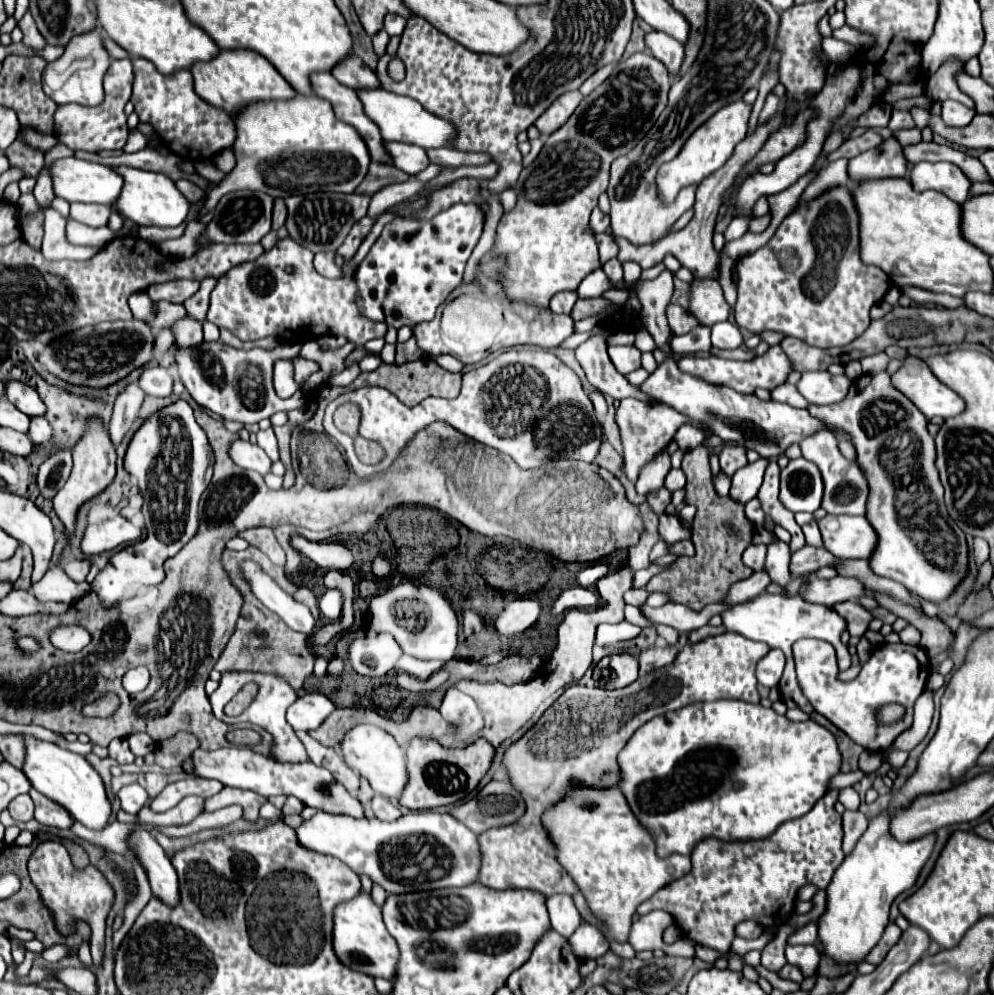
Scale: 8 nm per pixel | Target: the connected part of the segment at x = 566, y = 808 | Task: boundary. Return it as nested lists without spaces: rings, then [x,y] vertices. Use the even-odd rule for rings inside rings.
[[[617,788],[611,792],[575,792],[563,804],[555,804],[549,814],[545,812],[543,824],[547,824],[551,840],[557,844],[563,868],[581,888],[591,912],[605,922],[605,936],[617,942],[627,942],[631,916],[643,900],[691,870],[689,856],[657,856],[655,836],[633,814],[623,792]]]

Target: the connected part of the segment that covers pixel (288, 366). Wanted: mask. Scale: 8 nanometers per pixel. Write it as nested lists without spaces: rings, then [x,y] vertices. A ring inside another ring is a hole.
[[[281,359],[275,362],[273,368],[273,385],[279,398],[289,398],[299,390],[293,377],[291,360]]]

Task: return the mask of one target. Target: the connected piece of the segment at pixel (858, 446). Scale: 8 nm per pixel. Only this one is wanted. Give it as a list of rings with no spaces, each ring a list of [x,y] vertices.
[[[885,370],[853,380],[849,394],[841,402],[827,406],[809,404],[807,410],[819,416],[819,420],[851,432],[857,462],[871,488],[867,520],[879,536],[869,568],[877,576],[903,584],[923,600],[935,604],[947,600],[969,572],[969,546],[965,532],[945,510],[927,418],[891,384],[891,376]]]

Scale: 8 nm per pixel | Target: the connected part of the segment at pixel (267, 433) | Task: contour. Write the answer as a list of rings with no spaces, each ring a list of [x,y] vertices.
[[[270,427],[269,430],[259,430],[257,432],[257,444],[267,452],[267,456],[277,462],[280,460],[279,447],[275,434],[273,434],[273,428]]]

